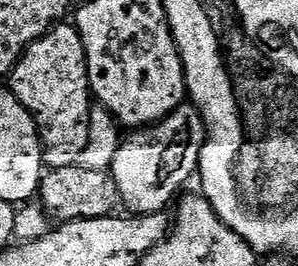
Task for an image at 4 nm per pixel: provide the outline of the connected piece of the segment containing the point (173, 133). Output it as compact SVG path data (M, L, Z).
M185 103L166 119L129 132L127 136L117 147L110 168L119 200L132 215L165 212L169 208L167 205L171 206L177 200L178 194L185 188L183 185L197 176L206 136L204 116L195 105Z

